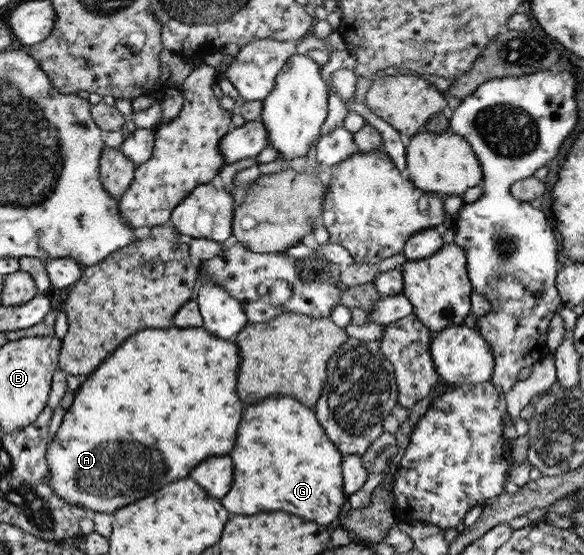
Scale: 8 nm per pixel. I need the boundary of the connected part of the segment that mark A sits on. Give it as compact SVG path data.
M169 327L169 329L151 329L151 331L137 331L129 339L125 339L95 371L81 379L81 383L76 392L74 392L72 403L65 410L60 425L54 434L54 437L47 443L45 449L45 462L49 466L49 488L53 494L63 498L70 506L84 506L87 512L103 512L111 515L115 509L123 507L125 503L131 503L135 499L147 497L157 487L163 487L175 479L187 477L189 471L201 463L207 457L213 455L227 455L233 449L235 443L235 429L241 419L241 401L235 393L235 377L237 377L237 367L239 367L239 354L235 343L229 343L226 339L217 339L202 327L179 328Z

